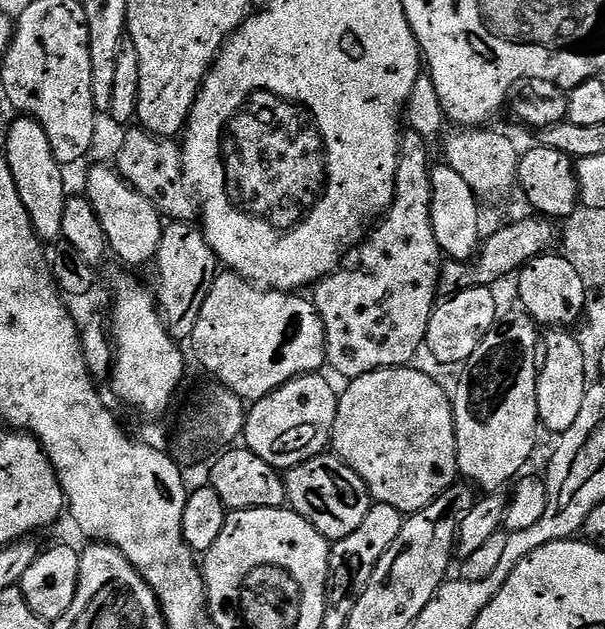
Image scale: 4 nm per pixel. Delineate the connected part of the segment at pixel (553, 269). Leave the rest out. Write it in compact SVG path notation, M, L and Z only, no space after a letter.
M537 256L518 270L519 301L523 304L520 305L522 312L528 313L540 327L575 327L571 326L575 324L578 326L584 320L587 307L585 283L581 283L581 275L577 275L577 267L569 263L567 256L551 256Z

